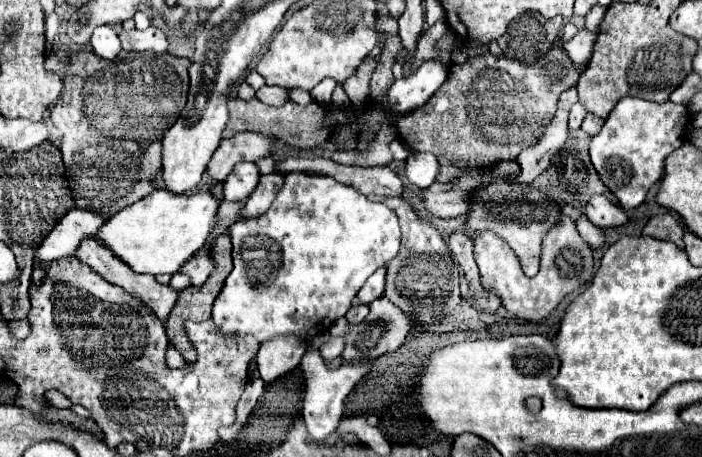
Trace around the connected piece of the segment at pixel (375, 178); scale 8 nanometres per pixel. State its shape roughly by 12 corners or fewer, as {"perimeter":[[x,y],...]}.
{"perimeter":[[285,159],[283,173],[329,175],[361,195],[403,197],[391,167],[341,165],[331,159]]}

